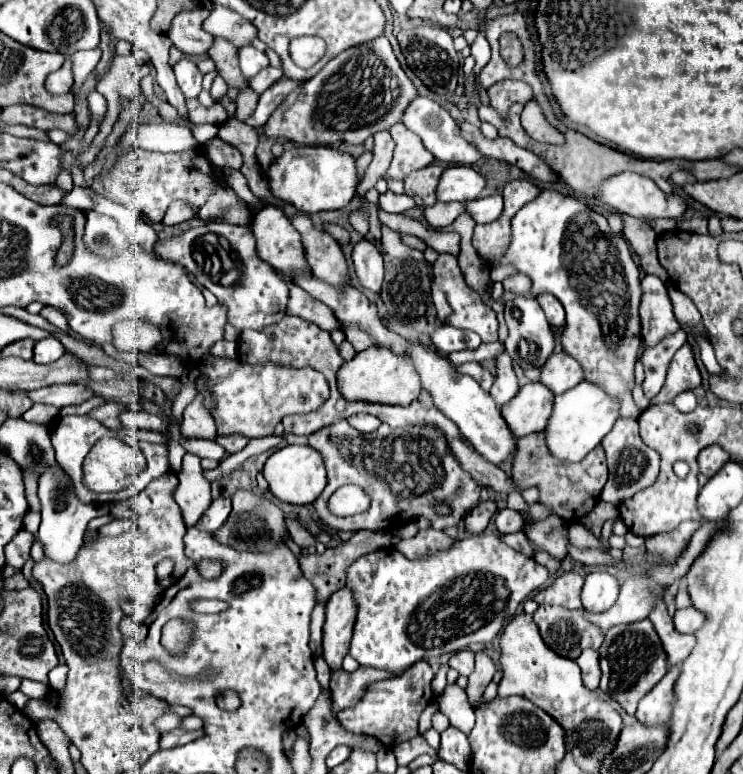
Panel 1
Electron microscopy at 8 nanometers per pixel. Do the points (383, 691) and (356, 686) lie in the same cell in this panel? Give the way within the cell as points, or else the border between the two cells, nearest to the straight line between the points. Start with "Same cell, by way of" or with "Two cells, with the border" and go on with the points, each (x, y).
Two cells, with the border (336, 711), (345, 711), (346, 708), (353, 708), (366, 695), (366, 690), (372, 684), (389, 680), (395, 675)

